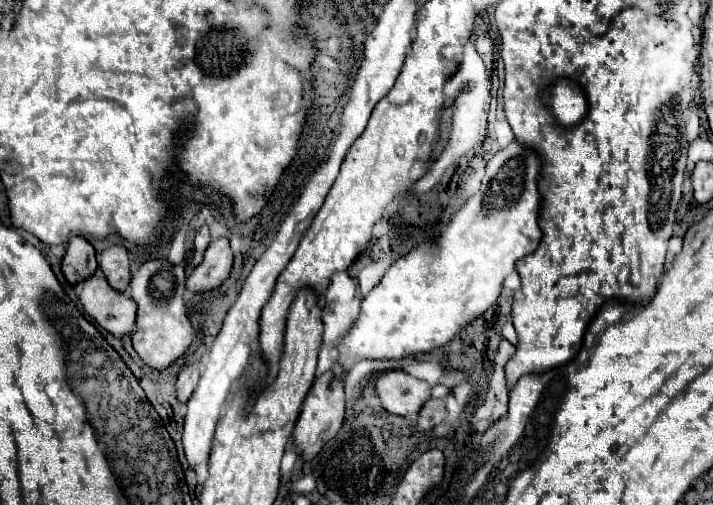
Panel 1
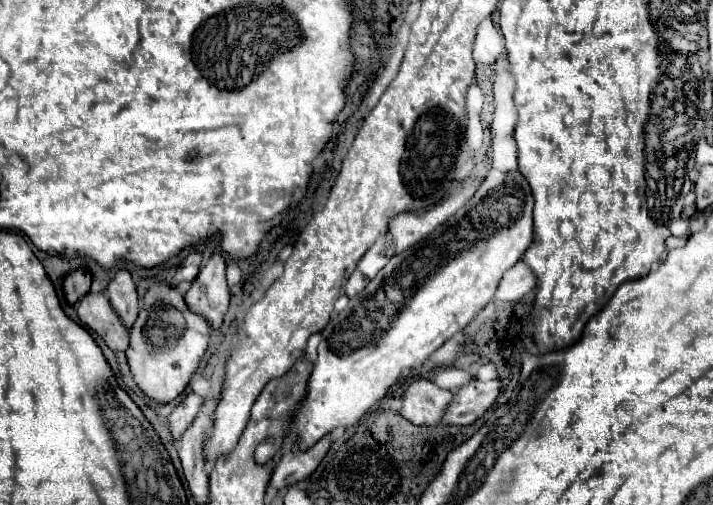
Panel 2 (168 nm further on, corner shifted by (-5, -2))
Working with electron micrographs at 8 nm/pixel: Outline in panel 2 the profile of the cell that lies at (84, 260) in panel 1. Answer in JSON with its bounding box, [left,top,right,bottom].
[63,269,91,305]

